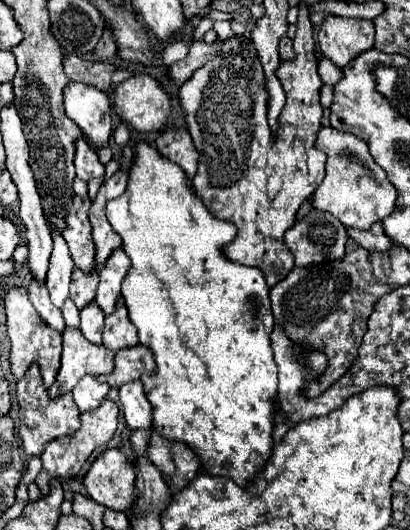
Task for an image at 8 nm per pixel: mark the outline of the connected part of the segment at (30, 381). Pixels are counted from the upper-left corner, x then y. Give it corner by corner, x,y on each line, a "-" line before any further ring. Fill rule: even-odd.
32,365
26,375
18,381
18,389
16,389
16,399
18,399
18,419
20,419
20,429
18,435
22,439
24,445
24,453
28,459
42,455
44,447
58,437
70,437
72,433
76,433
80,429
80,411
72,399
72,393
66,393
58,399
50,399
48,391
44,389
40,371
36,365

